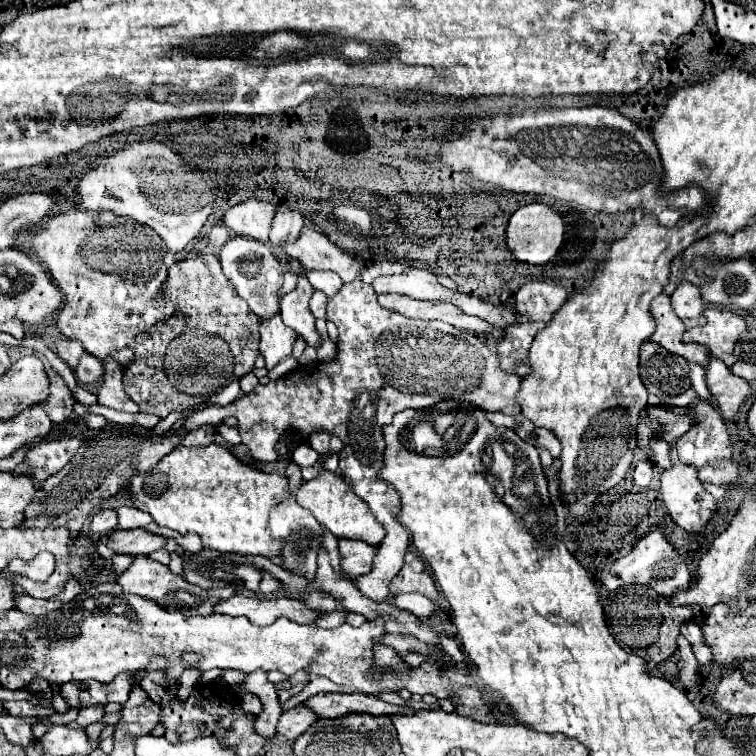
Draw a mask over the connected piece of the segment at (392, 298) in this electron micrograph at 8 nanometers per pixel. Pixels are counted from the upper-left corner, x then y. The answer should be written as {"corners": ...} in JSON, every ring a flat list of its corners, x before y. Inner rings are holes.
{"corners":[[381,294,379,304,387,310,399,312,407,318,419,318,419,320,441,320,449,322,459,330,477,332,477,334,491,334,493,326,477,316,469,316,461,312,457,306,447,302,427,302,427,300,415,300,401,294]]}

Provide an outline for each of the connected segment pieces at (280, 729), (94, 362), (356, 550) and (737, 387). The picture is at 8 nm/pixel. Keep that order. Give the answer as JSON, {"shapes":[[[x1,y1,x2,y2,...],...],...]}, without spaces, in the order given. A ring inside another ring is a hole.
{"shapes":[[[299,704,299,706,281,714,281,718,277,722,277,736,283,736,287,740,295,740,315,720,317,720,317,716,307,706]],[[83,352,79,364,75,366,73,372,81,384,93,384,103,374,103,366,101,366,101,360,89,356,89,352]],[[339,540,339,554,341,554,341,570,355,578,361,574,371,572,373,556,377,548,371,544,363,544,359,540]],[[713,358,705,366,705,382,713,400,719,404,723,418,731,420,735,412,741,408,745,396,749,394,747,380,733,376,731,370,721,360]]]}

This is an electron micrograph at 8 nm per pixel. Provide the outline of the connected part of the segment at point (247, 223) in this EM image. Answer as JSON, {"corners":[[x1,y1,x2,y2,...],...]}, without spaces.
{"corners":[[249,198,229,208,223,214,223,224,231,228,235,234,243,234,267,242,273,214,275,214,273,202]]}

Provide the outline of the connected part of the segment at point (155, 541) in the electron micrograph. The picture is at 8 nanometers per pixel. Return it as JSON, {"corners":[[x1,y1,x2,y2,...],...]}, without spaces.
{"corners":[[143,528,135,530,115,530,109,534,107,544,113,546,115,554,127,554,127,556,147,556,153,550,159,550,165,546,163,536,155,536,151,532,145,532]]}

